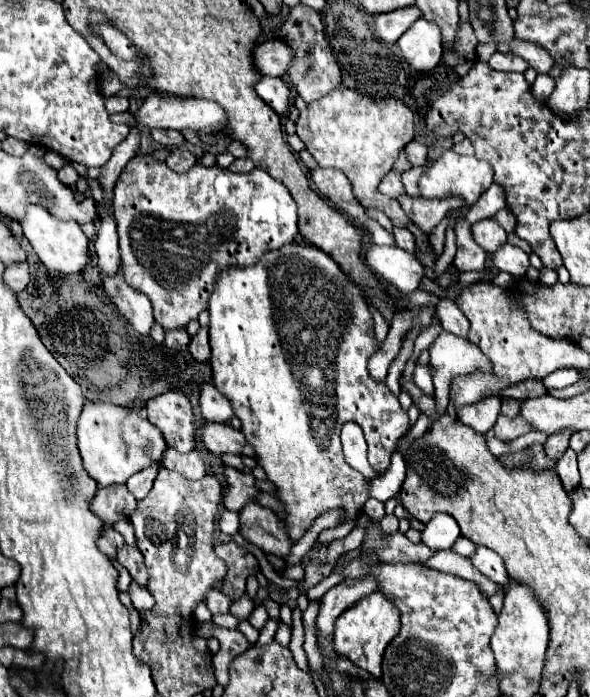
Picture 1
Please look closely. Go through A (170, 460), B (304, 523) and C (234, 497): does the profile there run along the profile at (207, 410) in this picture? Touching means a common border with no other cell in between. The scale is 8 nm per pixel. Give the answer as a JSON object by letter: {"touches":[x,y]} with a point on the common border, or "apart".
{"A":"apart","B":{"touches":[224,397]},"C":"apart"}

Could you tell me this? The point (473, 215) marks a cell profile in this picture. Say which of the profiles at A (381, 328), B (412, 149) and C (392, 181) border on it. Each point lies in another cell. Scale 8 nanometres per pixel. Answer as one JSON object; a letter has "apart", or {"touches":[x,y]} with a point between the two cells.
{"A":"apart","B":"apart","C":"apart"}

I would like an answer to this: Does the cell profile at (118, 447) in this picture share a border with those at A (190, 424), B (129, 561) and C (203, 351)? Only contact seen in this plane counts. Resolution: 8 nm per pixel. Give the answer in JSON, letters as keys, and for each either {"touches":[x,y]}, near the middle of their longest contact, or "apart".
{"A":{"touches":[156,427]},"B":"apart","C":"apart"}

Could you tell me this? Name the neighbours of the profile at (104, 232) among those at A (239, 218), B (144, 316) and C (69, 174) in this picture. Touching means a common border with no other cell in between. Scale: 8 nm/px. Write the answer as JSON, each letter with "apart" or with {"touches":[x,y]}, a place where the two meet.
{"A":{"touches":[117,238]},"B":{"touches":[111,276]},"C":"apart"}

